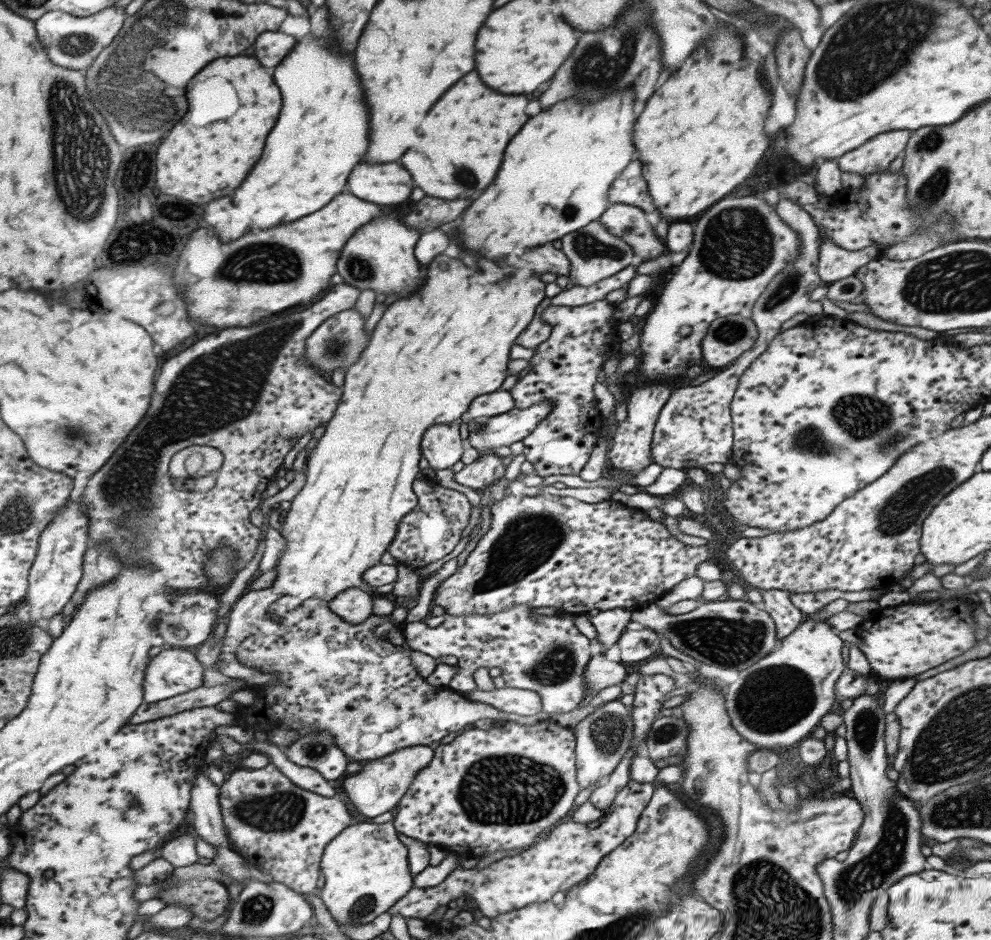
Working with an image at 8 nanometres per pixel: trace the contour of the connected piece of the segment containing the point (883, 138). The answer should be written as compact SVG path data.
M889 130L869 138L867 142L837 158L841 172L867 176L883 172L889 163L905 148L909 130Z

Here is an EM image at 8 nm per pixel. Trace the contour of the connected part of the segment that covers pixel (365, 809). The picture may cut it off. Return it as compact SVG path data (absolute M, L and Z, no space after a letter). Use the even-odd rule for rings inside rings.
M411 746L397 750L378 760L363 762L361 771L353 772L342 780L343 790L349 798L349 802L361 816L373 819L385 812L390 812L399 803L399 799L405 794L407 787L411 786L411 780L415 774L427 766L433 754L433 750L429 746Z

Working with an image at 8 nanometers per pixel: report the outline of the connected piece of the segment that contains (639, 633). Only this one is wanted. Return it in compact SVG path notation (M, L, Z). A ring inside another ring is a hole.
M647 627L641 630L625 628L616 644L620 654L619 662L639 662L649 658L659 648L659 636Z

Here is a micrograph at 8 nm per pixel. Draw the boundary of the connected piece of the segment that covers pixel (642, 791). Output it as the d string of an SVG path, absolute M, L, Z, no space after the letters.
M629 780L627 785L623 786L619 790L617 796L613 798L613 803L607 808L607 812L602 811L603 815L596 820L591 820L586 823L577 823L573 820L561 822L554 826L545 834L543 840L535 842L533 846L529 846L527 850L515 854L515 856L509 856L509 858L501 858L490 863L487 868L477 870L476 868L463 869L461 867L455 868L443 882L438 886L431 888L417 888L411 887L411 890L399 898L391 908L387 908L389 916L400 914L409 918L418 919L433 919L439 912L446 908L446 904L450 900L461 901L464 896L470 896L476 901L478 911L487 916L487 918L493 918L493 916L499 916L521 908L528 904L540 903L552 900L553 893L557 891L566 892L569 887L582 882L597 866L597 863L606 855L617 848L623 841L628 839L635 830L637 819L641 815L641 812L645 809L647 802L650 802L652 792L654 791L653 784L646 783L640 784Z

